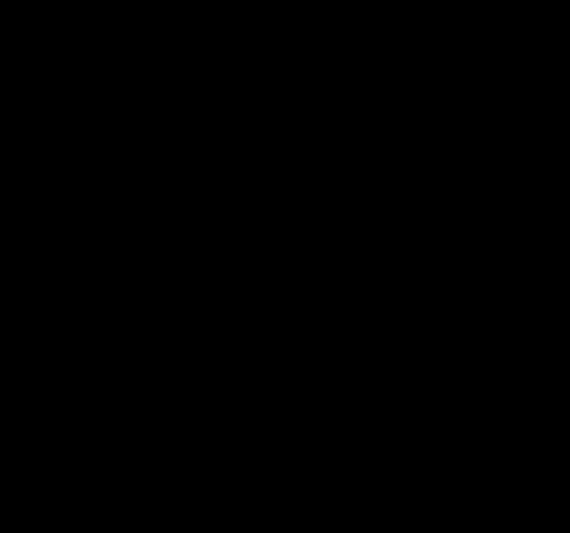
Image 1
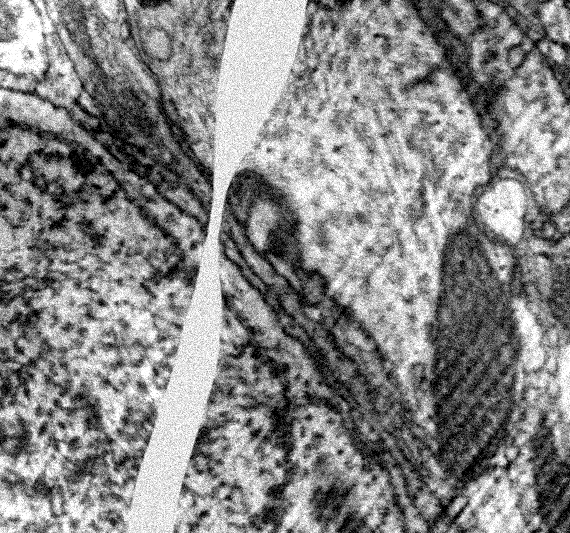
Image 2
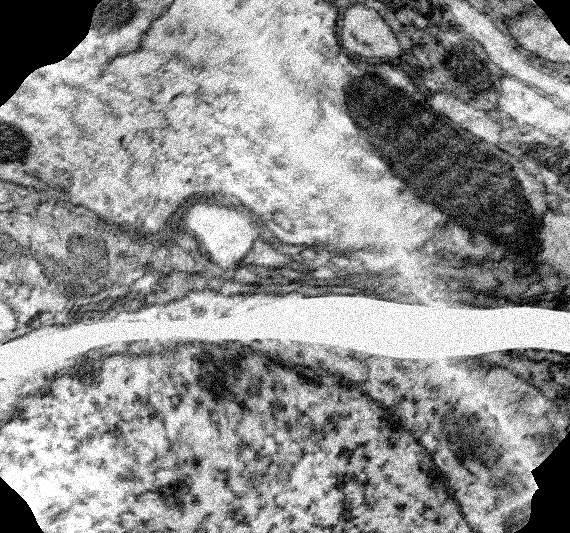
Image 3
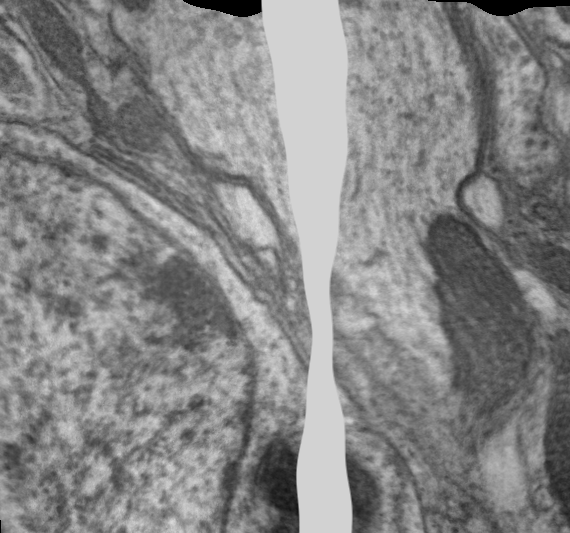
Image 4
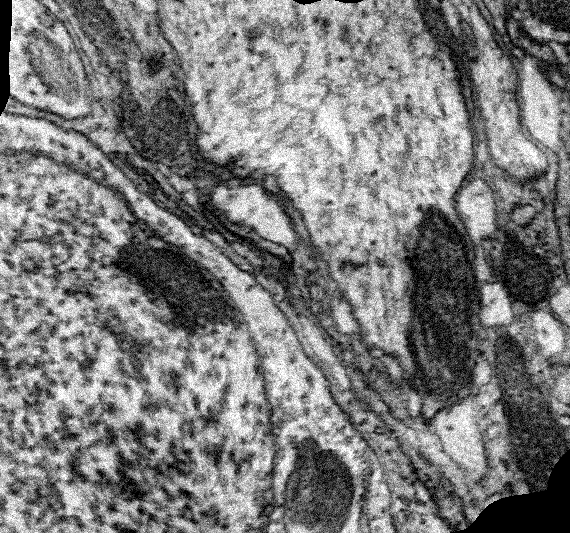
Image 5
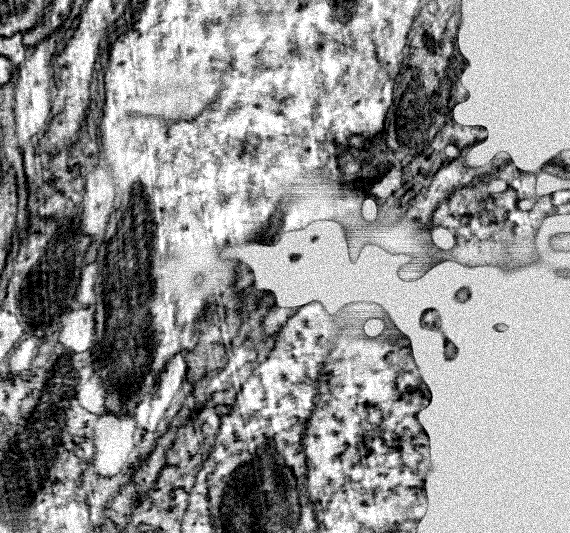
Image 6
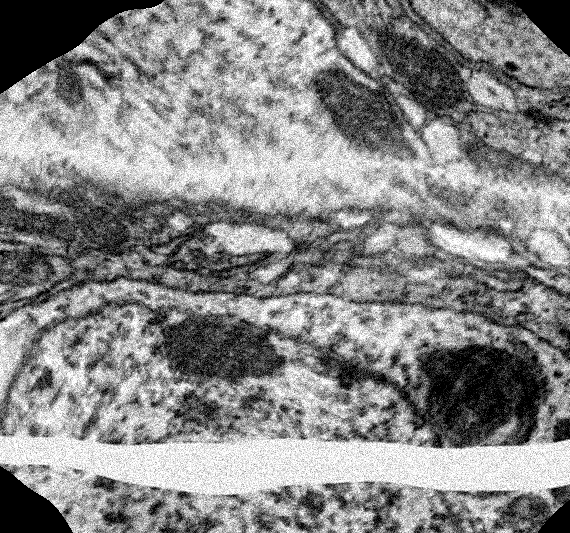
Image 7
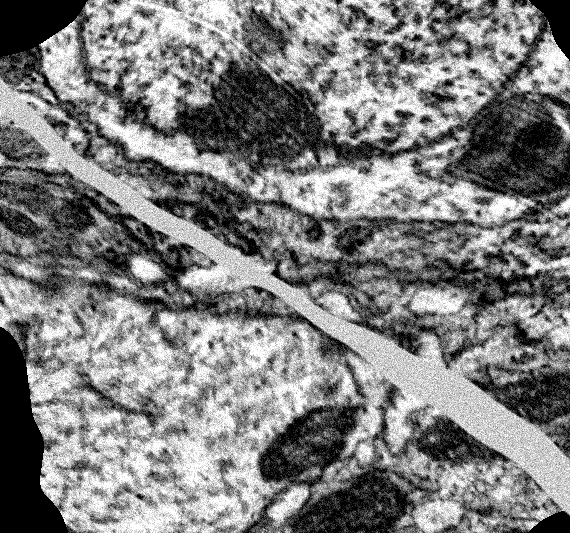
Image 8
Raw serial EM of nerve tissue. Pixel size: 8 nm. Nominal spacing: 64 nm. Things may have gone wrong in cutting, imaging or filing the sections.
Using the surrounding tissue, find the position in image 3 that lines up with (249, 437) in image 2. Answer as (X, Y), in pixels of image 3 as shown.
(376, 449)

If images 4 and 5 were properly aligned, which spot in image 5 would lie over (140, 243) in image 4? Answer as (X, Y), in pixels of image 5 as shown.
(134, 238)

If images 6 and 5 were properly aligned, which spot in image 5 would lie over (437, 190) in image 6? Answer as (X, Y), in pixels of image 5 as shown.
(124, 188)

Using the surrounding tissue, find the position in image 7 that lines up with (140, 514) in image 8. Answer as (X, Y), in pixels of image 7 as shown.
(204, 0)

